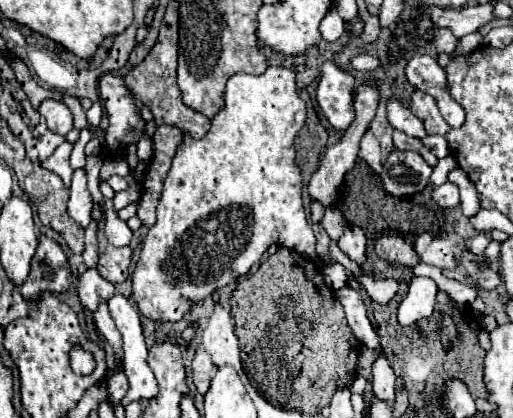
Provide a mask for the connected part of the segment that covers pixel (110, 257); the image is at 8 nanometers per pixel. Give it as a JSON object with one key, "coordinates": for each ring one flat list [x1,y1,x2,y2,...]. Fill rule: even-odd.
{"coordinates":[[100,206,92,208,92,220,96,220,96,224,98,224,98,230,96,230,96,236,98,236,98,254,100,254,100,262,96,266,98,274,104,280,112,282,112,284,124,282,128,278,128,270,130,270,130,264,132,264,132,248,130,246,116,248,116,246,112,246,106,240,104,230,102,230,104,216,102,216]]}

